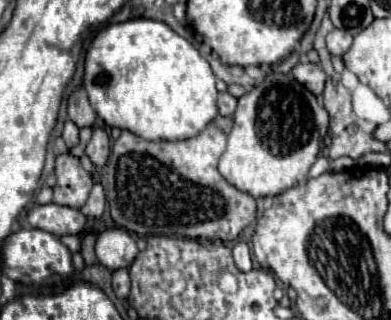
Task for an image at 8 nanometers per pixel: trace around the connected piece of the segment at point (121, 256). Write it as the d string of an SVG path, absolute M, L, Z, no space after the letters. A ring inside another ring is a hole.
M107 228L99 234L95 244L97 260L109 270L129 268L133 258L137 256L137 244L125 228Z

